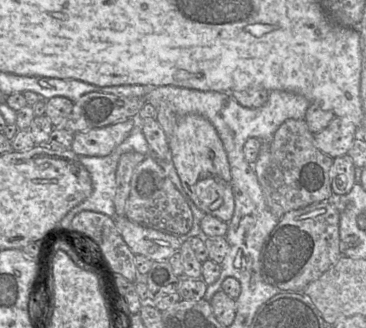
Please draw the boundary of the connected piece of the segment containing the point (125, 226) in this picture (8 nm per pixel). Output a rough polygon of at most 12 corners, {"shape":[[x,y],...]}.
{"shape":[[115,223],[130,250],[167,261],[182,244],[175,236],[137,224]]}

